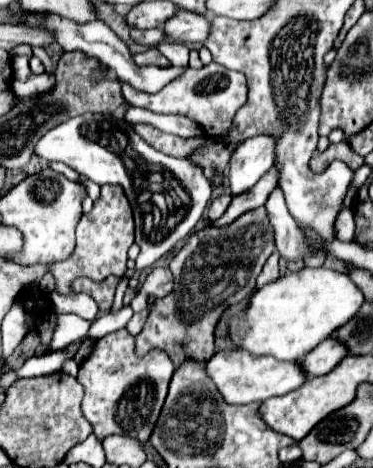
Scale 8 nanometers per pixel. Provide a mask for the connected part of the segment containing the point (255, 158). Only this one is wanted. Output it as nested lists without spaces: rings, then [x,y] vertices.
[[[255,135],[245,139],[231,155],[229,161],[229,187],[233,195],[251,189],[275,163],[275,141],[273,135]]]

